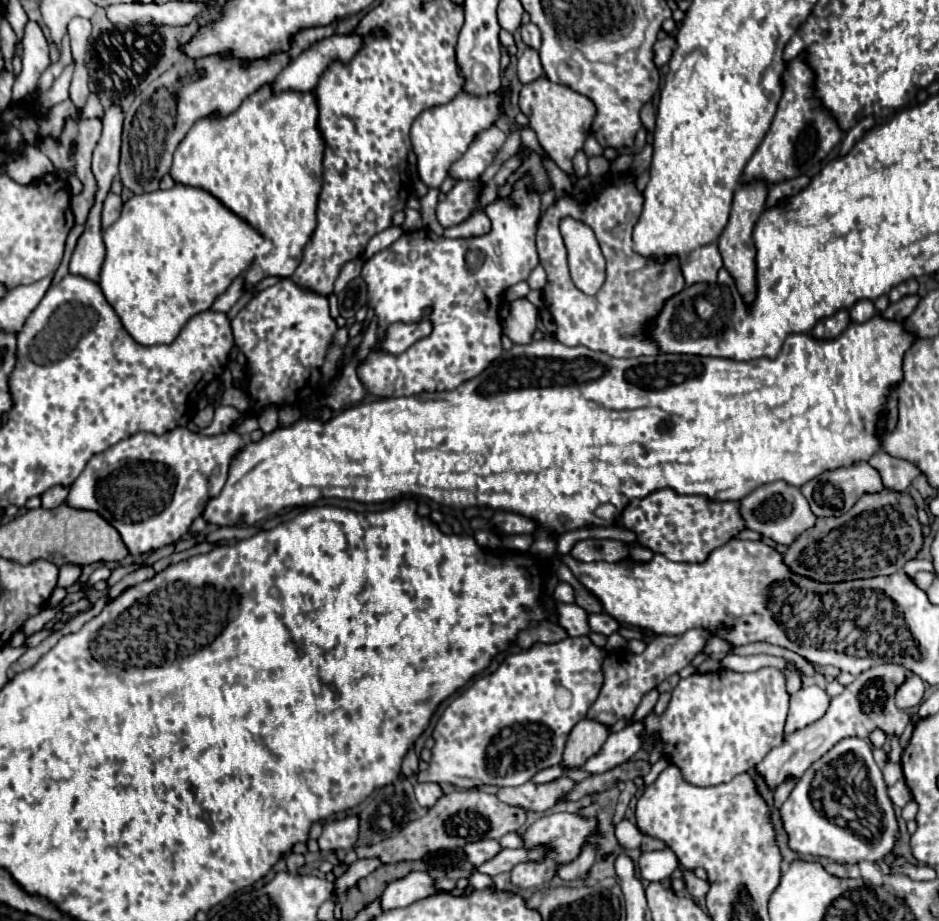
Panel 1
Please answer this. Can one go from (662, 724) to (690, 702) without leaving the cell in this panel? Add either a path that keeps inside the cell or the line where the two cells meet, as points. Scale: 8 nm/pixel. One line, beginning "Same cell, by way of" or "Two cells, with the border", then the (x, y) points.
Same cell, by way of (664, 720)

